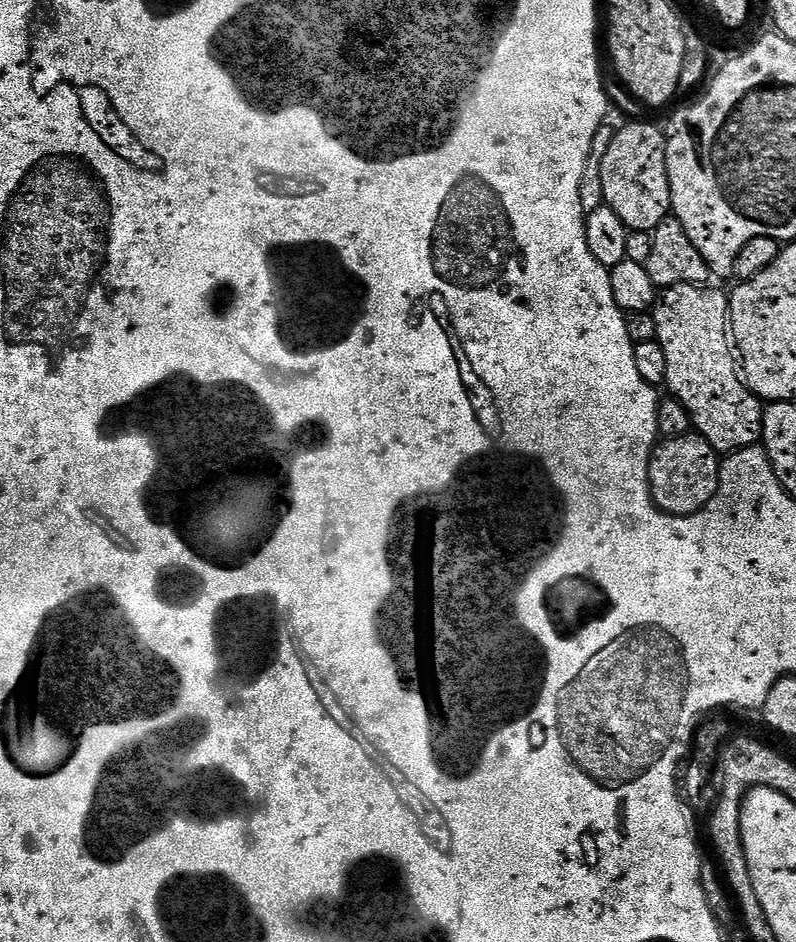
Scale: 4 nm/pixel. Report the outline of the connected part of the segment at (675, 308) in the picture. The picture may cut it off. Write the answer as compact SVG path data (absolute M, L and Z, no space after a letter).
M683 284L670 286L659 293L652 317L656 323L657 342L666 353L667 391L678 402L682 402L693 429L699 439L706 441L718 454L724 452L743 453L745 448L754 448L761 443L764 435L765 405L759 396L742 379L738 367L738 356L734 351L734 341L730 335L730 300L713 286Z

